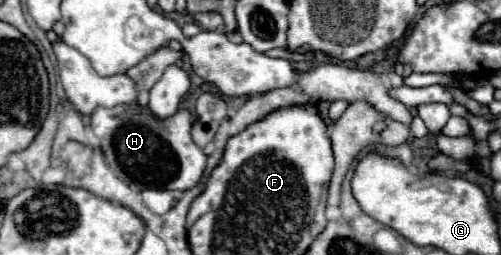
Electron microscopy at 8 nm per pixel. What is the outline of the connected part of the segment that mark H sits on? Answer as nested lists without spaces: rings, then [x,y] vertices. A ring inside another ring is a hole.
[[[136,101],[112,109],[100,107],[90,115],[90,127],[100,139],[106,163],[116,171],[116,177],[136,191],[144,187],[186,191],[192,189],[204,173],[206,155],[190,137],[192,115],[188,109],[158,119],[146,109],[140,109]]]

